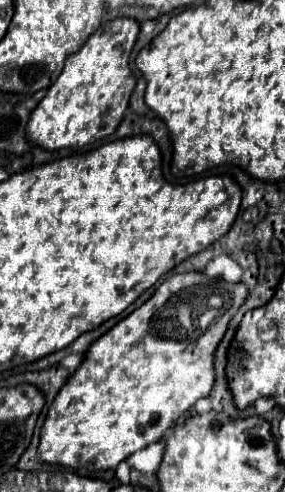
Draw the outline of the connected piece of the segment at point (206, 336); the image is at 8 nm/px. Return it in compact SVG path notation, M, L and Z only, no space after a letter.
M203 272L169 276L141 308L91 344L83 364L69 376L49 408L41 428L39 460L71 466L73 470L111 470L133 452L159 442L179 416L191 410L199 398L211 394L215 384L215 350L247 296L249 288L243 282L231 284L223 278L209 278Z

